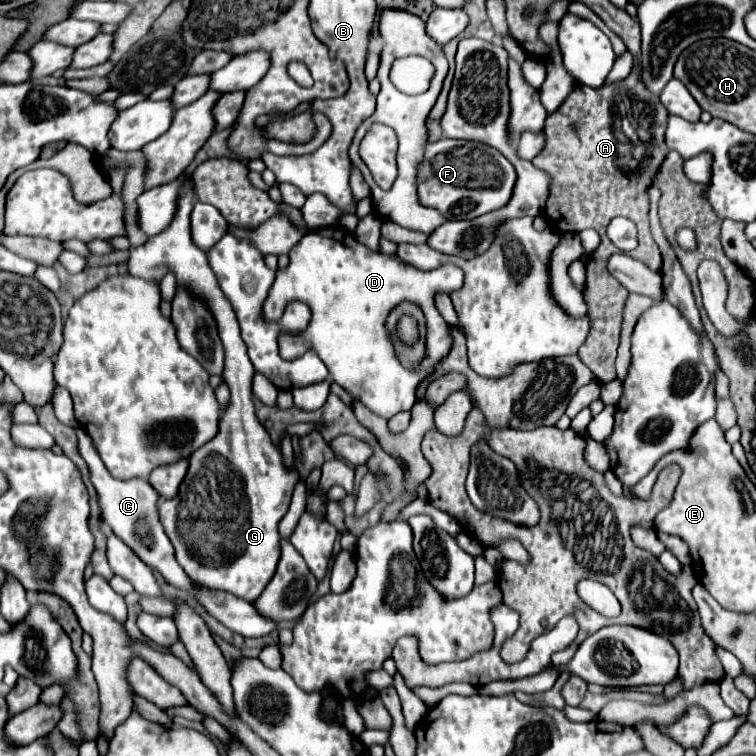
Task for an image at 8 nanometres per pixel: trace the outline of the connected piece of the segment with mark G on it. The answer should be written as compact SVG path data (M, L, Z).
M182 182L174 220L158 236L150 236L142 246L130 252L128 272L154 282L160 282L166 272L172 272L178 286L186 288L210 308L226 352L222 378L230 388L230 404L222 410L218 434L190 456L190 468L180 484L178 496L158 504L158 518L176 550L176 560L194 584L228 590L252 602L274 576L280 558L278 522L290 506L300 474L284 464L280 450L254 414L250 390L254 366L246 354L246 344L240 338L240 328L230 302L224 298L214 272L210 272L206 254L192 242L192 206L192 186Z

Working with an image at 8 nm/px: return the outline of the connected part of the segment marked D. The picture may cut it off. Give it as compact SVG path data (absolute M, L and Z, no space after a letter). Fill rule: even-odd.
M340 224L330 226L330 228L318 228L318 230L310 230L302 236L302 240L288 252L290 264L282 270L276 270L276 280L270 288L268 300L264 304L264 316L268 320L280 320L282 318L282 308L290 302L290 300L300 300L304 304L310 306L312 318L306 326L306 330L302 332L280 332L280 356L286 360L294 360L298 356L302 356L308 350L314 350L320 360L324 360L330 378L334 382L338 382L346 392L352 394L352 398L358 398L364 406L368 406L372 412L376 412L378 416L390 420L394 414L402 412L402 410L410 410L416 402L416 386L432 372L434 364L438 364L450 350L452 346L452 336L448 332L448 326L444 322L444 318L440 316L440 312L434 306L434 296L438 292L451 293L462 287L464 282L464 272L454 266L454 264L444 264L436 268L436 270L418 270L412 264L402 262L396 254L382 254L382 252L370 252L370 248L366 248L364 244L358 244L358 240L354 240L354 234L346 232L346 230L338 230L344 228ZM402 300L410 300L422 306L424 316L426 316L426 326L428 326L428 336L426 336L426 358L422 360L420 368L410 372L406 370L394 356L394 348L392 342L384 330L384 318L388 316L388 312Z

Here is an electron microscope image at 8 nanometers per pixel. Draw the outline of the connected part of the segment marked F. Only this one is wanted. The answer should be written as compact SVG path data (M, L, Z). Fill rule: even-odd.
M466 140L428 142L424 160L418 164L418 200L422 206L438 208L446 220L472 220L508 204L514 190L514 166L494 148ZM464 206L474 208L464 210Z

